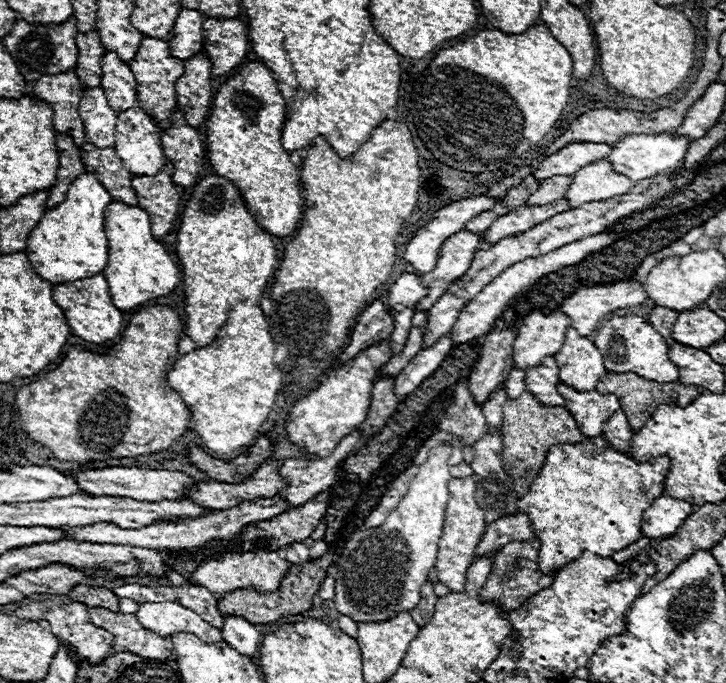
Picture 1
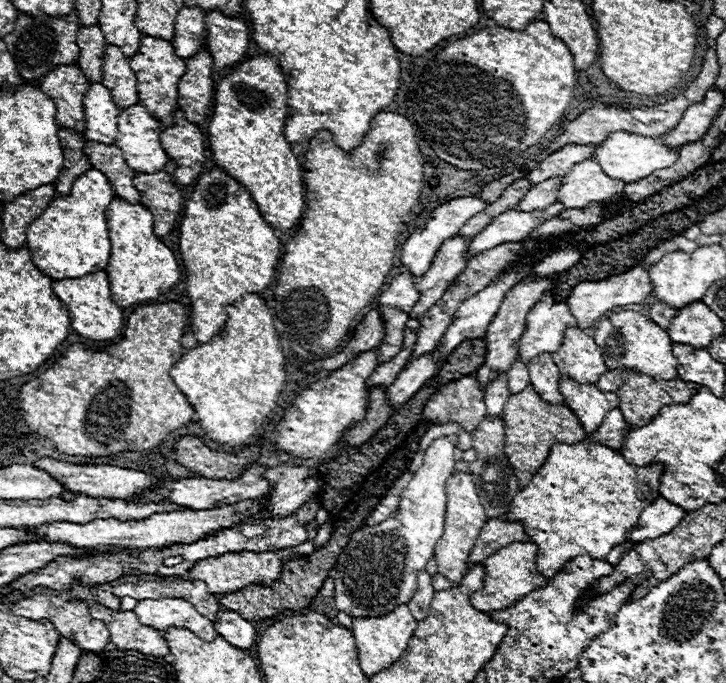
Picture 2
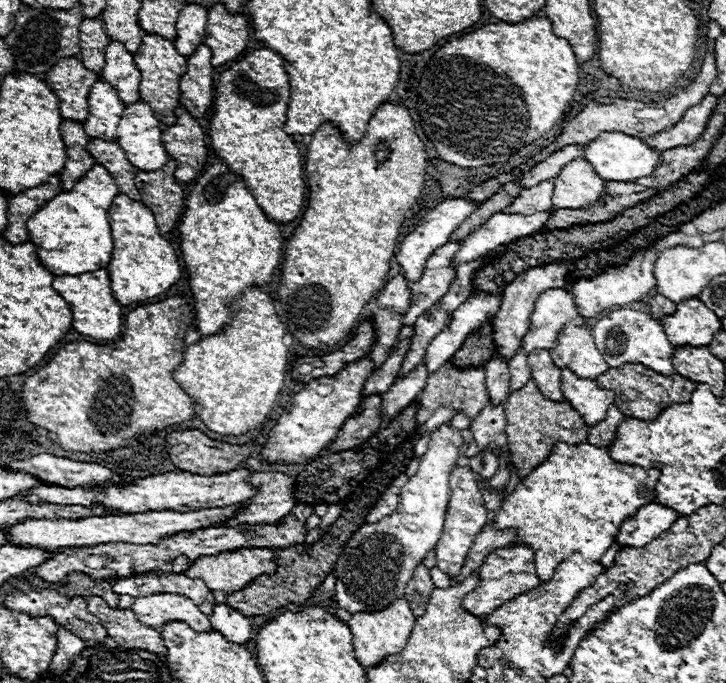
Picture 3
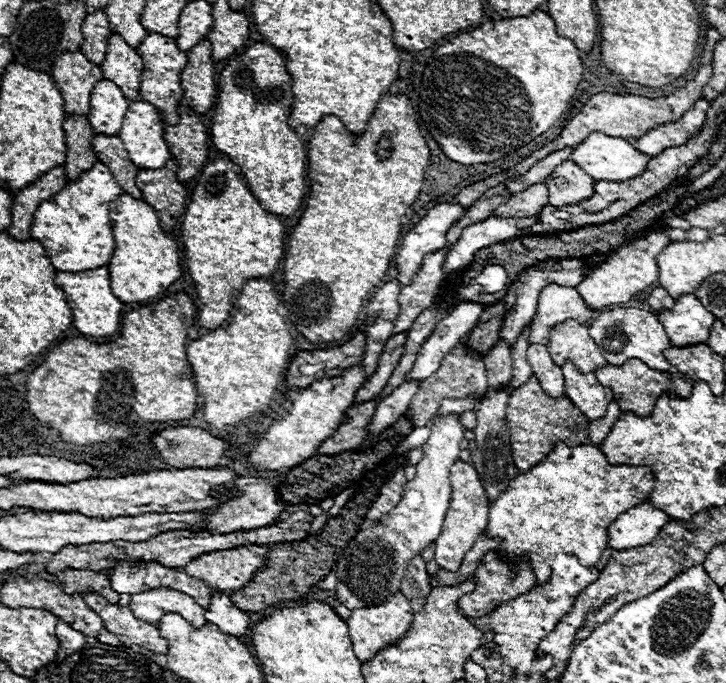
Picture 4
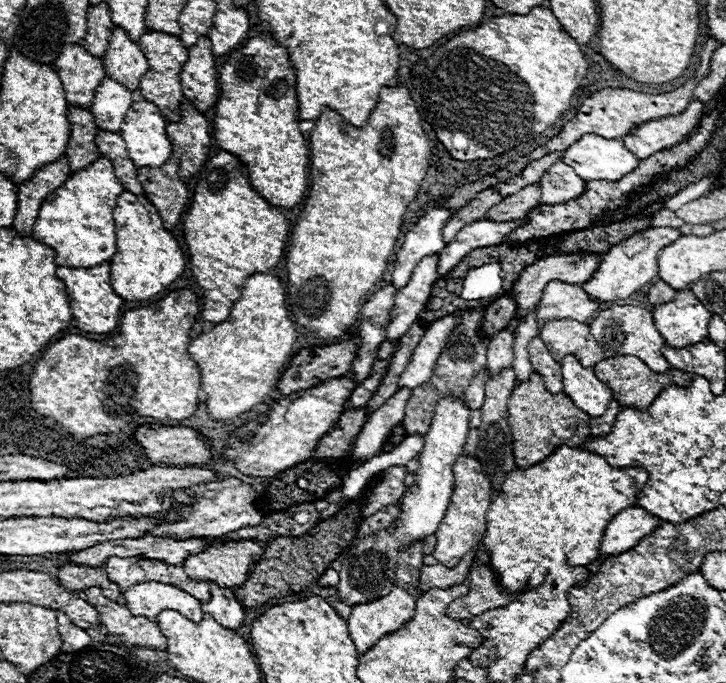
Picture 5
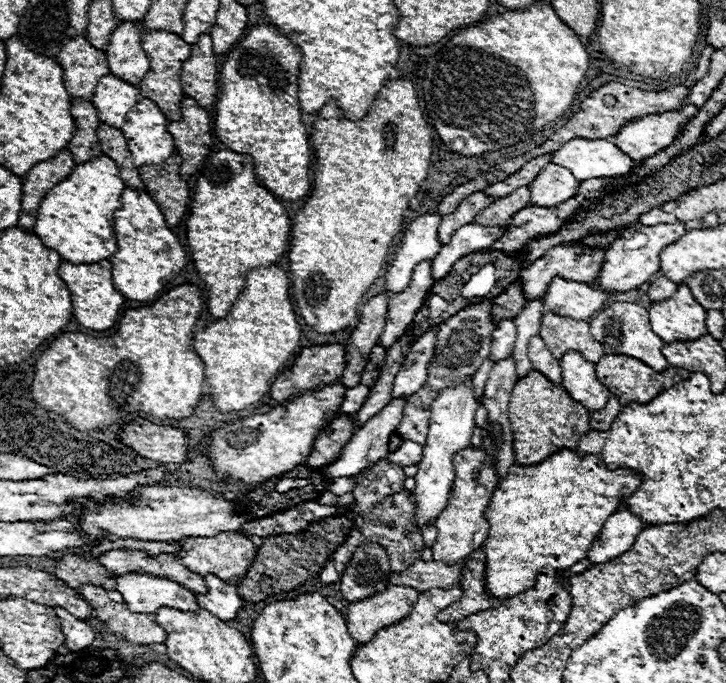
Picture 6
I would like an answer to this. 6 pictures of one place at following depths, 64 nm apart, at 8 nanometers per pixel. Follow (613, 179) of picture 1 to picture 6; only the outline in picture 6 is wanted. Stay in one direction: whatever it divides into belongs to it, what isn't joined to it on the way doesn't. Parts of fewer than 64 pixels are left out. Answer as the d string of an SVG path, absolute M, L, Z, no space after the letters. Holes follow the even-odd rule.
M548 164L534 180L528 184L530 188L530 204L528 206L556 206L568 198L572 198L578 190L578 180L566 168L558 164Z

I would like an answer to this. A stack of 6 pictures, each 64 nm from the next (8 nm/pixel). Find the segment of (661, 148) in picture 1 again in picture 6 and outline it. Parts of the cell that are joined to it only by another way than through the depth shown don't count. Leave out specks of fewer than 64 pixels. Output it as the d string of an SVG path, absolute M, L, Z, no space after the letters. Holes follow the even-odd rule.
M574 138L552 154L554 164L570 168L580 182L590 178L616 178L634 166L634 160L620 152L610 140Z

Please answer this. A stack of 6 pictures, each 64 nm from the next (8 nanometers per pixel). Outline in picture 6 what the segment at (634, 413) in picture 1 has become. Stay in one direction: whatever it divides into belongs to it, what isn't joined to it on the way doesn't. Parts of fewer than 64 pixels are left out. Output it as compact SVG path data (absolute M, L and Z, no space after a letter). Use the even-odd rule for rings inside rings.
M610 354L610 356L602 356L598 360L598 364L596 364L596 376L598 376L598 380L602 380L602 384L606 384L606 388L610 388L610 392L614 396L620 398L622 404L628 404L628 402L648 404L660 392L664 392L664 390L676 386L678 382L686 380L690 376L690 372L680 370L680 368L666 368L666 372L654 372L652 368L648 368L640 360L634 360L630 356Z

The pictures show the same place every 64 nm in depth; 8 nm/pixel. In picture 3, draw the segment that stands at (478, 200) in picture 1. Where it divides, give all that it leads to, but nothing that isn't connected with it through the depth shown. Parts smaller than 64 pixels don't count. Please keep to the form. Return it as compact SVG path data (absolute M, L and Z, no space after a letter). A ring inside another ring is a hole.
M452 198L452 200L446 200L442 204L438 204L436 208L432 208L420 226L416 226L400 244L400 250L396 254L396 262L402 266L402 272L406 276L406 282L416 282L426 266L426 258L440 246L444 246L448 240L450 240L450 234L478 208L478 204L470 204L468 200L462 200L462 198Z

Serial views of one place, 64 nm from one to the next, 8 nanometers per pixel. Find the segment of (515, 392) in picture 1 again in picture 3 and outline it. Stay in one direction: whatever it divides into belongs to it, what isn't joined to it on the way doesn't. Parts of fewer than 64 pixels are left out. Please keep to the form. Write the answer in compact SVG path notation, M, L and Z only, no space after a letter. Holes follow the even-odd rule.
M522 346L518 350L518 354L514 354L510 360L510 374L512 374L512 378L510 378L510 390L512 392L526 386L526 382L532 378L530 368L526 364L526 352Z

